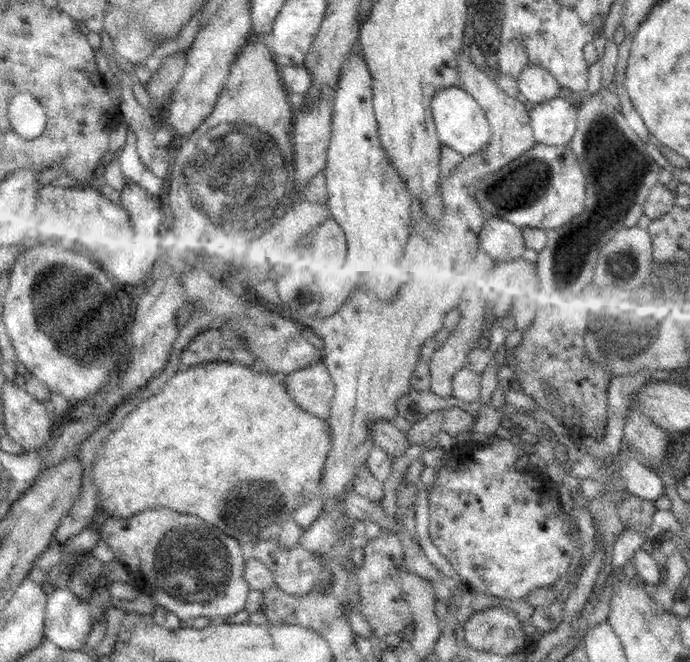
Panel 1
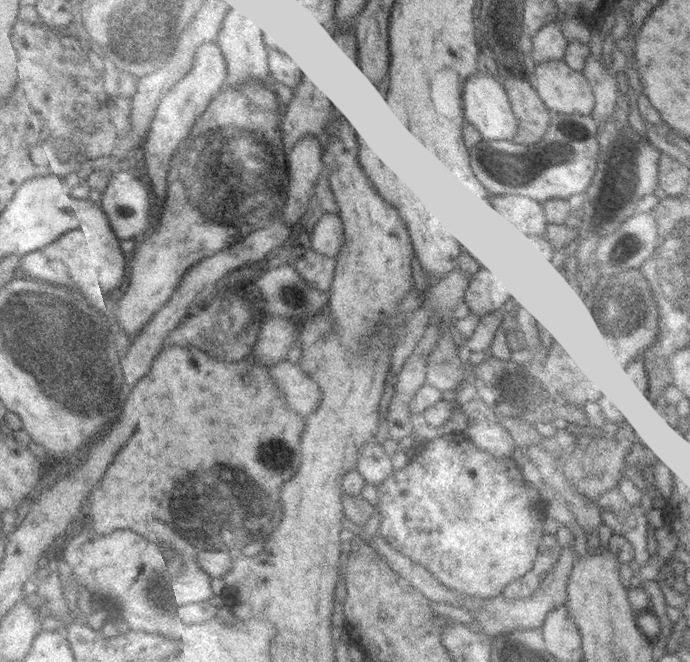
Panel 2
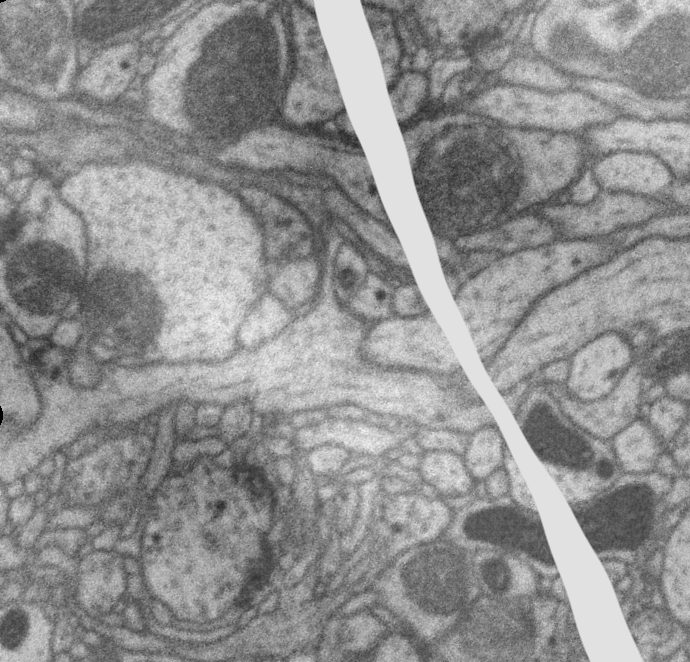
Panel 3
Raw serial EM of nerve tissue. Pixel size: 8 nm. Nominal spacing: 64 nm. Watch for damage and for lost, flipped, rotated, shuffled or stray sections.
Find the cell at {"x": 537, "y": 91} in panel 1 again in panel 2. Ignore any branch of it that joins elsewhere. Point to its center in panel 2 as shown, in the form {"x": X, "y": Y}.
{"x": 550, "y": 43}

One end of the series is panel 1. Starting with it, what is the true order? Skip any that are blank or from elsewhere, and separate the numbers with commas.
1, 3, 2

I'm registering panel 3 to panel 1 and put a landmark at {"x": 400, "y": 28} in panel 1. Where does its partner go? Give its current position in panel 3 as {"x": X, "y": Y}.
{"x": 671, "y": 268}

